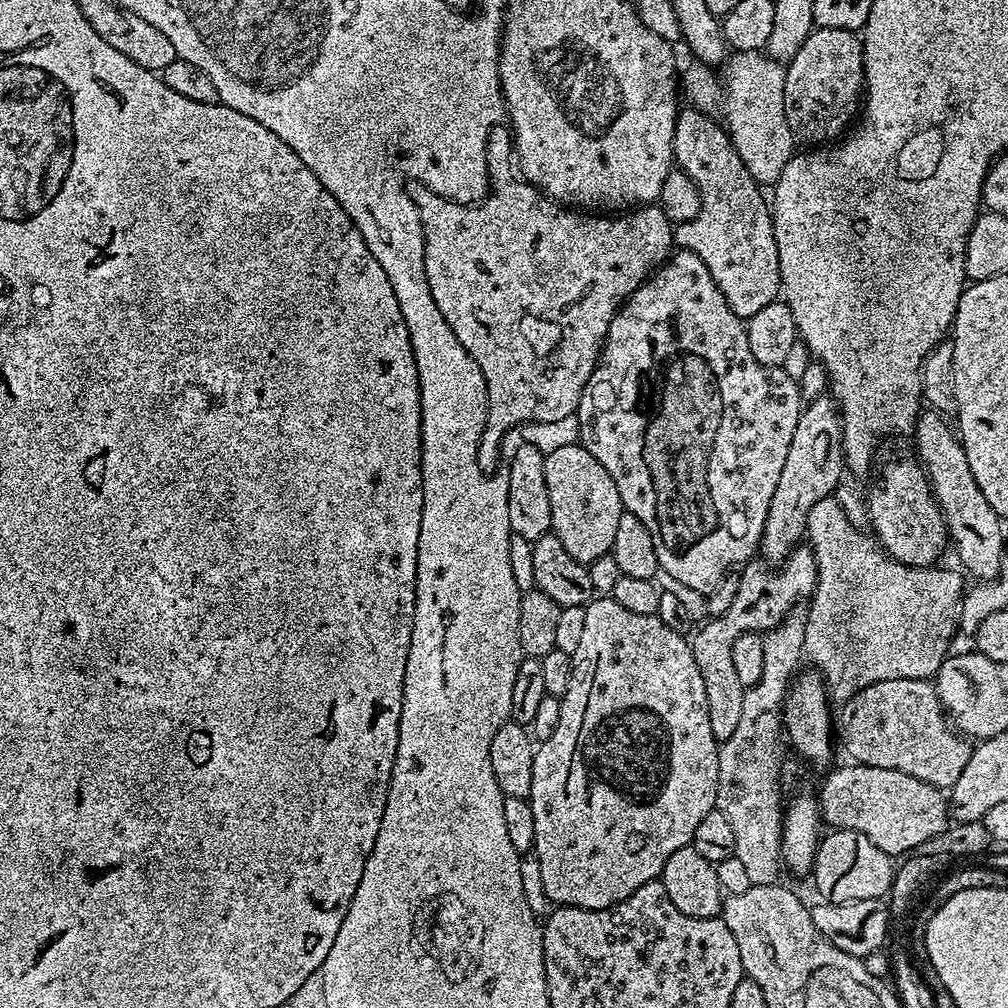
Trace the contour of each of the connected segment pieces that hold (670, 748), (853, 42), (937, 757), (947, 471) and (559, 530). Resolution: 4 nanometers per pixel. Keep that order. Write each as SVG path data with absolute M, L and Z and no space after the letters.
M593 598L584 605L584 609L586 610L586 619L584 619L582 629L582 639L579 642L578 650L574 650L574 654L572 655L570 686L566 690L566 694L560 697L562 715L558 717L558 727L554 729L554 734L550 734L550 738L539 741L538 747L532 753L532 757L534 758L534 778L530 782L528 800L534 810L534 853L542 868L542 881L545 886L545 894L549 901L551 901L553 905L563 906L565 908L602 910L603 908L614 906L626 898L630 898L630 894L634 894L634 890L646 886L646 882L659 880L662 870L666 866L666 858L670 858L670 854L674 854L674 850L682 850L691 845L692 839L694 838L694 830L698 830L698 826L702 823L702 818L706 818L706 814L713 812L716 807L718 754L720 753L720 749L713 732L710 730L710 718L706 710L706 686L702 686L702 674L698 674L698 666L694 662L691 643L689 643L681 633L670 630L670 626L666 626L666 622L662 622L659 616L634 614L630 610L625 610L623 606L618 606L618 602L614 602L611 598Z
M816 28L807 36L802 48L785 67L786 84L783 86L783 109L787 125L797 141L808 142L810 146L829 143L837 139L850 125L850 120L860 108L864 92L864 46L853 32Z
M931 679L876 682L854 693L840 710L838 732L844 735L849 761L898 770L935 788L950 790L972 757L973 745L950 723Z
M921 411L914 433L916 452L920 455L918 460L928 475L932 495L940 503L944 525L948 528L948 539L951 547L956 547L956 556L960 559L959 567L969 577L976 576L972 578L979 578L981 581L994 580L1002 572L1000 555L1004 552L1005 525L994 506L986 502L982 490L978 490L978 482L974 482L970 462L966 462L966 450L957 429L948 424L951 423L936 412Z
M577 443L559 447L555 452L544 457L544 474L546 476L546 494L550 496L550 518L552 519L551 535L566 546L570 558L580 564L593 564L598 558L607 556L614 546L614 534L618 530L618 518L626 511L622 498L618 494L618 486L614 486L614 478L606 474L606 466L590 454L584 445Z

